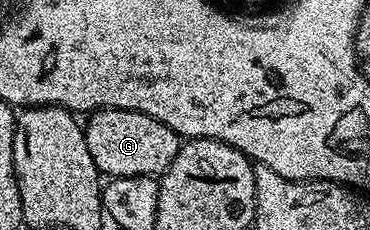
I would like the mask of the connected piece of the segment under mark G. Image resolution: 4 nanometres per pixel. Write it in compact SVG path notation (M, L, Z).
M112 107L90 112L85 119L83 136L100 176L117 179L134 175L162 176L169 169L173 157L177 157L181 146L181 136L169 129L169 125L145 113Z

